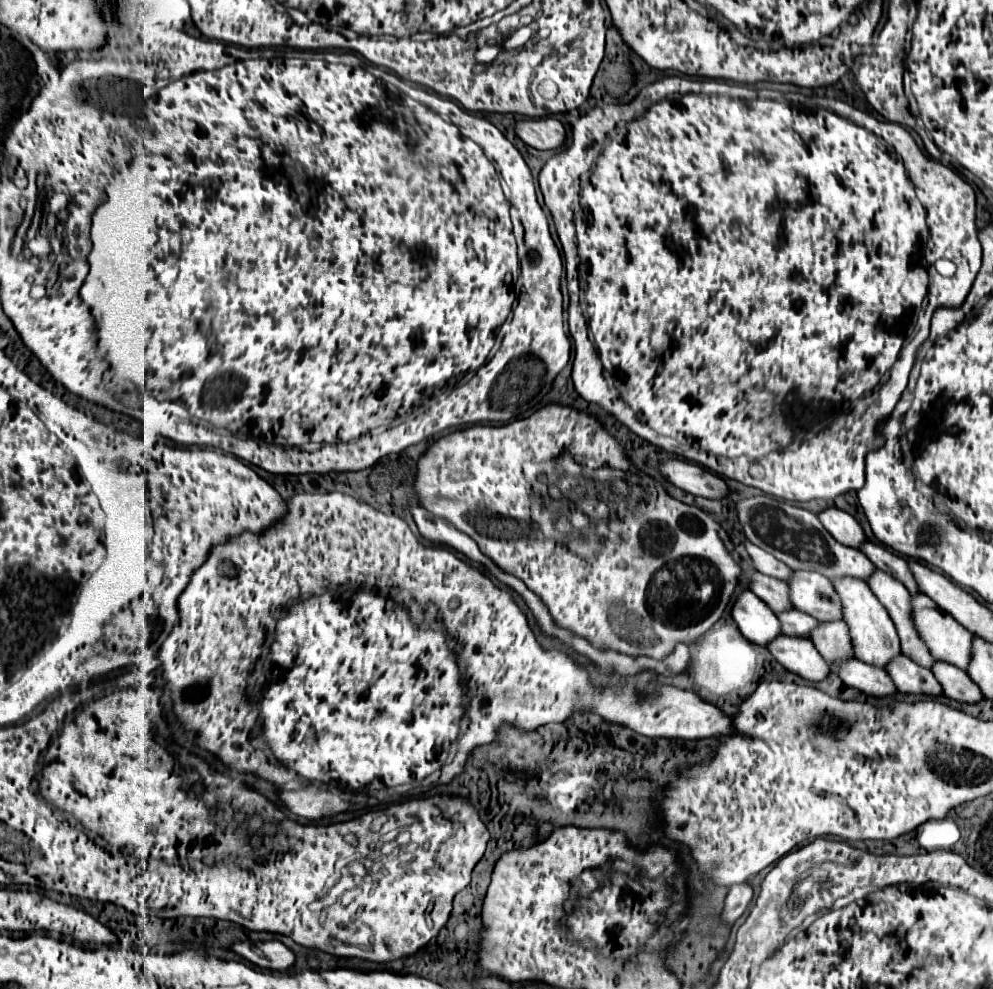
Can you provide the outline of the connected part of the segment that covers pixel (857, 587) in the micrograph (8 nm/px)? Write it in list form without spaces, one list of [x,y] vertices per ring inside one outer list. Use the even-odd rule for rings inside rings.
[[[843,578],[843,580],[833,580],[833,584],[843,602],[843,620],[847,622],[847,626],[851,630],[855,656],[871,666],[885,668],[895,656],[901,654],[899,636],[897,636],[897,630],[893,626],[893,620],[889,618],[887,610],[877,600],[877,596],[871,592],[871,588],[867,588],[867,584],[863,580]]]

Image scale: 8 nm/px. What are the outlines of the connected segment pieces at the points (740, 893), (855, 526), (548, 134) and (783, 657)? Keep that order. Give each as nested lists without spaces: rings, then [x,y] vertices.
[[[743,882],[743,884],[733,884],[729,894],[727,894],[727,900],[725,900],[725,908],[723,908],[723,922],[727,924],[733,924],[749,906],[753,898],[753,886],[749,882]]]
[[[827,508],[819,514],[819,520],[831,532],[831,536],[835,536],[835,540],[839,540],[841,544],[847,544],[851,548],[861,548],[861,544],[867,540],[859,522],[845,510]]]
[[[557,118],[523,120],[515,126],[517,136],[537,150],[561,150],[565,144],[565,126]]]
[[[779,636],[767,648],[779,664],[783,664],[789,672],[801,676],[803,680],[821,682],[831,672],[831,666],[817,652],[809,638]]]

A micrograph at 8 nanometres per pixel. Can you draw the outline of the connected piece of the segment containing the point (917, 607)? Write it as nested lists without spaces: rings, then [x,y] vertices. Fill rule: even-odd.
[[[917,594],[913,596],[913,618],[915,618],[915,626],[919,630],[919,634],[923,636],[927,648],[931,650],[931,654],[937,660],[943,660],[947,664],[953,664],[961,670],[967,670],[971,656],[973,656],[973,634],[963,628],[959,622],[953,620],[951,614],[947,614],[945,610],[941,610],[929,596],[925,594]]]

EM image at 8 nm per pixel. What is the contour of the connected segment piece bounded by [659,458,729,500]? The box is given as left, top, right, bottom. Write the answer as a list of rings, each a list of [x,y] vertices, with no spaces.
[[[671,458],[671,460],[665,460],[659,466],[659,470],[671,484],[675,484],[677,488],[693,496],[703,496],[711,500],[721,500],[729,496],[729,486],[721,476],[693,462],[681,462],[677,458]]]

